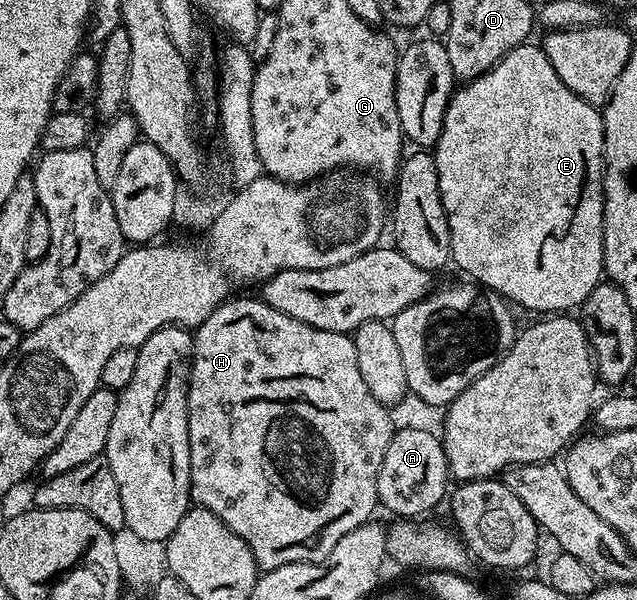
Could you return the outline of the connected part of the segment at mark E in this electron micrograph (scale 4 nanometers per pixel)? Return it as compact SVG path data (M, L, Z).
M524 43L510 49L507 54L502 57L496 65L490 69L485 75L475 77L472 81L460 84L458 88L452 92L451 101L447 105L445 111L445 119L441 127L441 135L439 142L433 147L433 156L435 166L437 167L437 179L439 180L439 190L441 191L441 203L445 207L445 215L449 223L449 235L451 236L451 261L459 264L459 269L463 273L468 273L472 282L478 283L482 288L489 289L493 293L499 294L500 297L508 302L520 305L523 309L532 309L533 312L539 313L535 315L563 315L568 311L575 311L583 304L583 300L589 295L589 291L593 291L593 287L597 287L599 282L604 280L603 271L603 114L596 106L585 103L585 99L581 99L581 95L573 95L573 91L569 91L569 87L565 87L565 83L561 83L557 71L553 71L553 63L549 63L549 55L545 55L545 51L538 44Z

